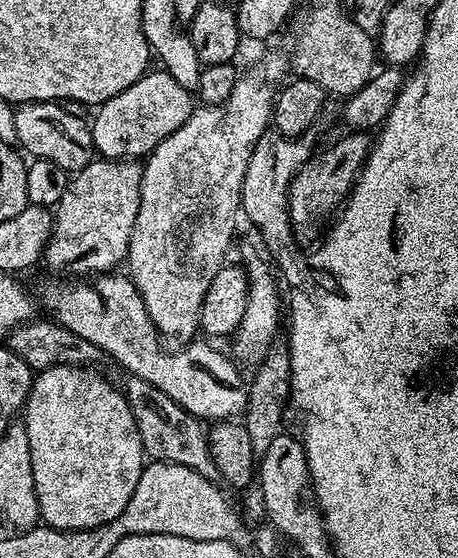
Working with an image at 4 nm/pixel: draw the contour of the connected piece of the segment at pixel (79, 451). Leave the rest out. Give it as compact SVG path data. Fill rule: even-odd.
M55 366L54 368L42 368L34 375L33 385L29 391L29 396L25 400L23 409L23 423L27 430L27 442L31 442L31 474L35 474L35 494L39 502L41 520L50 528L58 528L64 532L74 532L75 530L91 530L119 518L123 514L123 509L127 507L127 502L131 502L131 494L135 491L135 485L139 482L139 474L147 463L145 447L139 438L139 430L135 426L135 418L131 414L131 406L127 402L124 391L117 388L105 376L100 376L97 370L89 366Z

